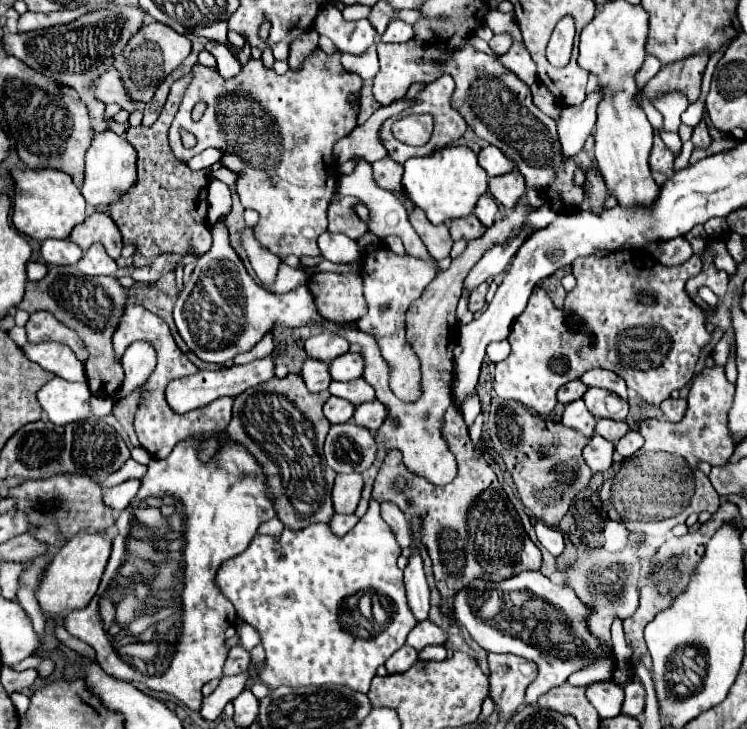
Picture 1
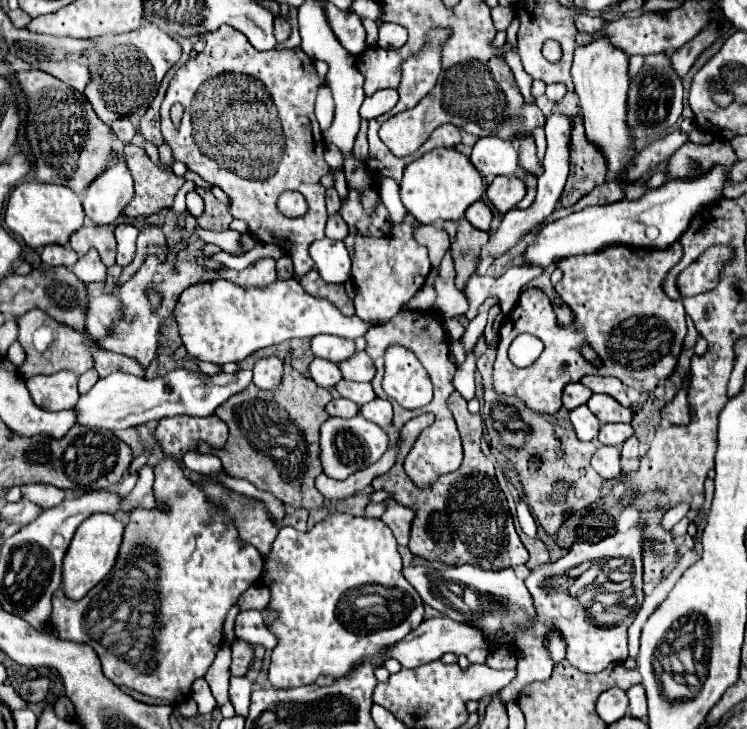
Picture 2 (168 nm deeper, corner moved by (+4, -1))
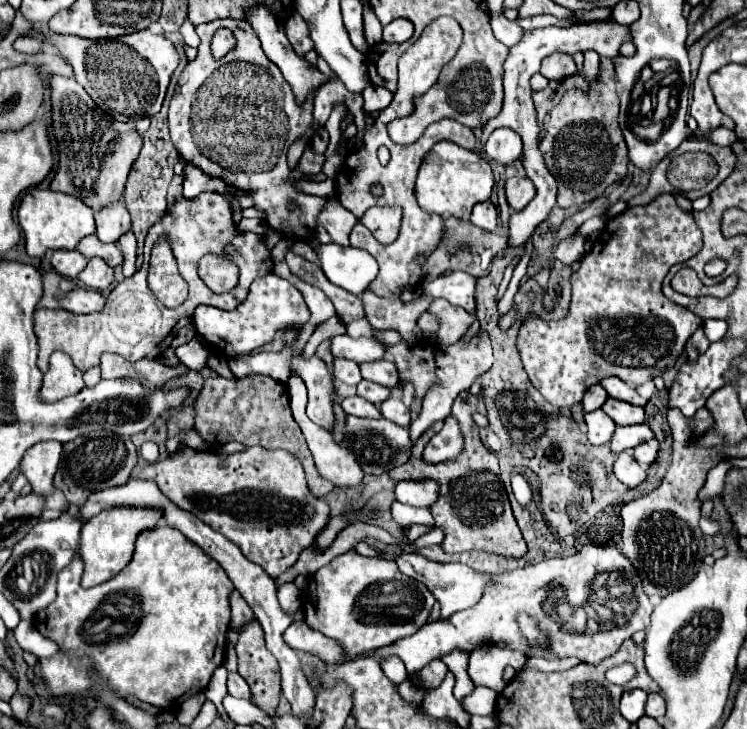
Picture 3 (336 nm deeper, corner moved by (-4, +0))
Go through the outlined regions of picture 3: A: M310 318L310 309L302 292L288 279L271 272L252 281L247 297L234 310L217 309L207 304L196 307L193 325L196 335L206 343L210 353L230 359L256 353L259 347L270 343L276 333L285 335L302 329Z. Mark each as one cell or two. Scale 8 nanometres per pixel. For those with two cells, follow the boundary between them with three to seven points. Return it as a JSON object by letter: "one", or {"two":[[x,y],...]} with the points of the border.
{"A":"one"}

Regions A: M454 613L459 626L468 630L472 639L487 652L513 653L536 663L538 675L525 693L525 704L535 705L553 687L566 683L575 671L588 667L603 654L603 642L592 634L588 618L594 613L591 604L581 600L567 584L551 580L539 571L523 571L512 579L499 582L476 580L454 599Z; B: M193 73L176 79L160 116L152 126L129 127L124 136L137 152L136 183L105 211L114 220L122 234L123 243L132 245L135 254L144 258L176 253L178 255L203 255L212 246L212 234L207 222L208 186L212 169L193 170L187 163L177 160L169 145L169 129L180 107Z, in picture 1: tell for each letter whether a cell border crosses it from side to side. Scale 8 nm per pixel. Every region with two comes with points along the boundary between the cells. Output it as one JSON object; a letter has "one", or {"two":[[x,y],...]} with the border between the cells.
{"A":"one","B":"one"}

